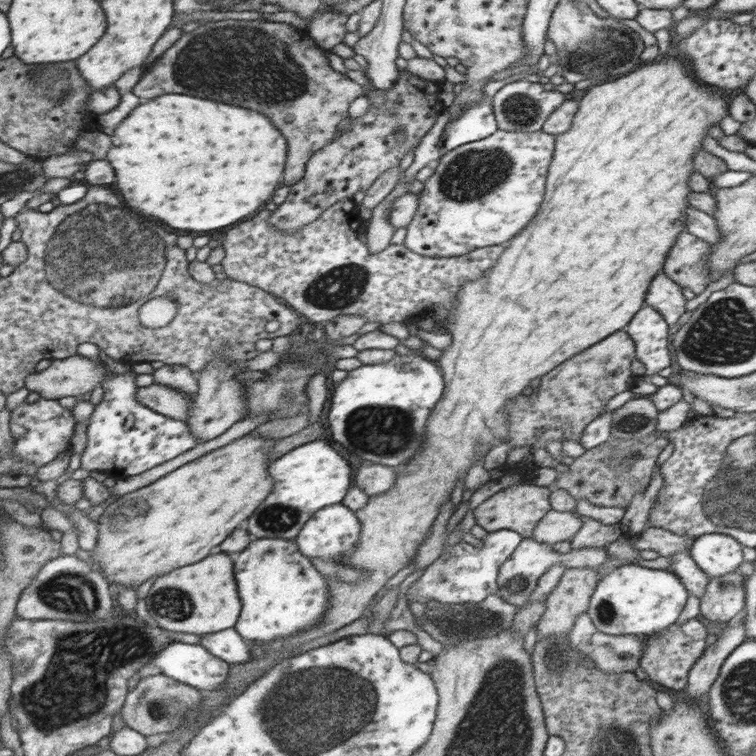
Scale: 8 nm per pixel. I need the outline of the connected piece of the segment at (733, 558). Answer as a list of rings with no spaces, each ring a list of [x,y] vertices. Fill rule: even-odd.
[[[711,533],[691,540],[688,553],[708,578],[717,578],[734,572],[743,562],[741,545],[742,543],[729,535]]]

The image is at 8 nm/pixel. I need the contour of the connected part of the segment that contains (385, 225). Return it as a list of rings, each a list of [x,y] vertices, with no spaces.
[[[397,181],[393,190],[385,198],[371,209],[371,216],[366,226],[366,235],[368,247],[367,250],[371,254],[383,252],[386,246],[389,245],[389,239],[395,228],[388,218],[388,206],[398,196],[402,196],[409,190],[410,183]]]

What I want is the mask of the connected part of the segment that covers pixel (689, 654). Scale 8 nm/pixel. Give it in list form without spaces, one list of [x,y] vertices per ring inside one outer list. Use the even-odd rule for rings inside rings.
[[[690,618],[683,624],[671,624],[658,634],[643,637],[643,640],[644,647],[639,659],[641,670],[645,672],[646,678],[671,690],[681,690],[685,686],[687,672],[690,672],[692,666],[706,650],[705,628],[701,622],[694,618]]]

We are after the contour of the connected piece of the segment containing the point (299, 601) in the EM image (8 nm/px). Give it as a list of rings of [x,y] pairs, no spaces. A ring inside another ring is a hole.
[[[293,539],[252,540],[233,560],[243,612],[235,628],[243,638],[250,642],[272,642],[320,622],[329,603],[326,578],[302,555]]]

